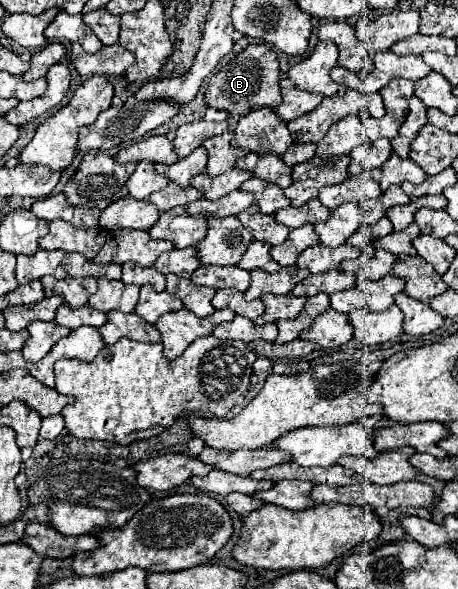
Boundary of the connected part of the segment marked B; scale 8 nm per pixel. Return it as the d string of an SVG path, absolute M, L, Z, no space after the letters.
M248 45L242 49L230 63L226 63L218 73L214 73L206 87L206 103L212 109L228 111L230 115L246 115L252 109L260 107L278 107L282 101L280 95L280 69L276 53L266 45Z

